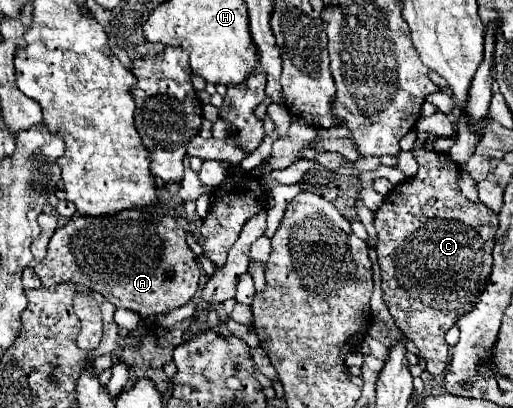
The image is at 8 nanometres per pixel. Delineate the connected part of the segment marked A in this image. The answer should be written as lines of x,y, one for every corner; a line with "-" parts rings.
124,210
114,216
74,216
68,224
60,226
48,244
46,258
34,268
42,286
56,286
60,282
74,282
84,290
102,294
116,308
128,308
142,318
168,314
174,308
194,298
198,290
200,270
194,252
186,244
186,232
172,216
148,210

